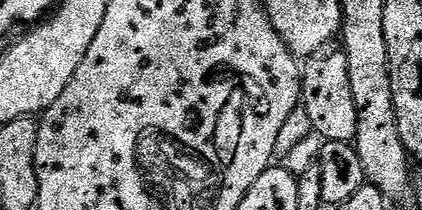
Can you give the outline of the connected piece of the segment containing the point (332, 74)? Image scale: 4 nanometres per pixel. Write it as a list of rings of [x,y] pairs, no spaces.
[[[342,50],[329,52],[315,55],[307,63],[311,64],[302,68],[300,104],[306,108],[314,132],[318,136],[322,135],[323,141],[331,140],[348,144],[358,139],[358,111],[356,98],[352,98],[352,81],[348,79],[348,58]]]

